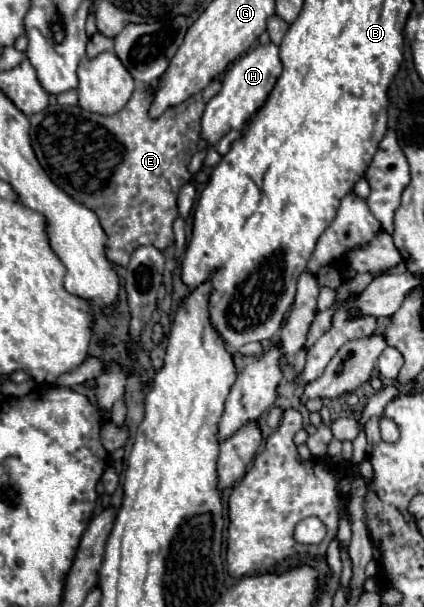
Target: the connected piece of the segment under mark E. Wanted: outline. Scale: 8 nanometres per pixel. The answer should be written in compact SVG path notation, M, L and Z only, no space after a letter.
M220 80L210 82L198 96L190 98L184 104L168 108L156 120L148 116L146 88L134 90L124 110L112 116L100 116L88 110L82 110L80 106L54 106L52 114L48 106L40 114L30 116L30 124L32 124L30 138L32 138L32 148L38 162L64 192L68 192L76 202L88 206L90 210L98 214L100 224L108 236L106 256L116 266L128 266L130 254L142 244L156 246L158 250L166 250L168 246L174 244L172 222L178 216L178 206L176 206L178 190L192 178L188 172L188 162L198 152L200 118L208 100L218 94L220 86L222 86Z

